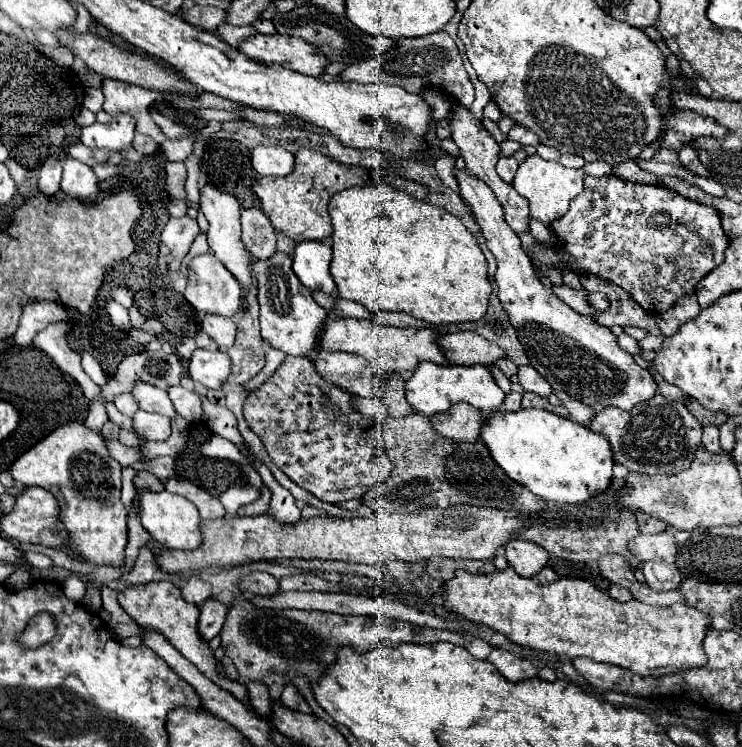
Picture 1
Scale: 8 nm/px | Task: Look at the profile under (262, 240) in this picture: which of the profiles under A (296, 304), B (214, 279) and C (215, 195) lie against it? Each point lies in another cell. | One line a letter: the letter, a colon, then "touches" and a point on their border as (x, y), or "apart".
A: touches (264, 259)
B: apart
C: touches (240, 238)

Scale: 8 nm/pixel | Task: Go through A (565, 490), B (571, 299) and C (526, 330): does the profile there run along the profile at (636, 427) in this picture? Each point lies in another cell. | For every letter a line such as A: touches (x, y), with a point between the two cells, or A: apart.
A: touches (607, 439)
B: apart
C: touches (626, 409)

